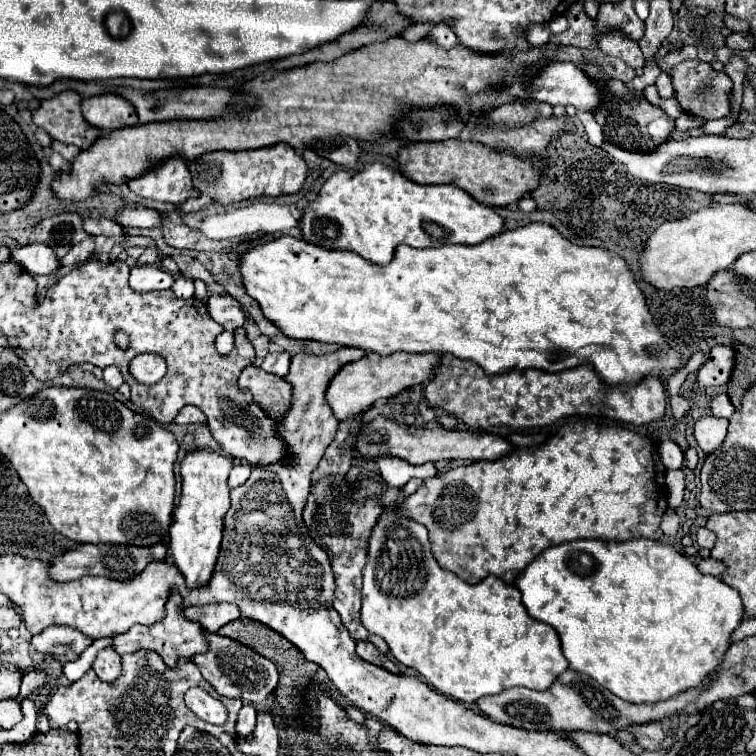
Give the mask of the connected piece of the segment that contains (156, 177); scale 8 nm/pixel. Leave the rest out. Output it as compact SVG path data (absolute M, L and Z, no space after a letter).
M178 156L166 160L164 164L154 168L154 172L128 182L128 188L142 198L172 204L182 204L188 198L196 196L188 166Z

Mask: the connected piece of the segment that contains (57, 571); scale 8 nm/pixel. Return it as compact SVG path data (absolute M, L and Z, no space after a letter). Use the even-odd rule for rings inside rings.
M84 544L84 546L78 546L76 550L68 550L62 556L50 560L52 564L50 576L60 582L68 582L68 580L82 578L82 576L106 576L114 580L132 580L138 574L142 574L148 564L162 562L162 560L166 560L164 544L156 544L152 548L122 546L122 544L110 544L110 546L108 544Z

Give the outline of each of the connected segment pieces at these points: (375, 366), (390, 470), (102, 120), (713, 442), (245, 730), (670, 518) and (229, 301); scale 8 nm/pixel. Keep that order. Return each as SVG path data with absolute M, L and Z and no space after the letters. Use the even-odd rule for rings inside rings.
M368 352L364 358L346 364L336 372L326 388L326 404L332 408L334 416L342 422L350 416L368 410L380 398L392 398L402 390L408 390L416 384L422 384L432 374L434 366L438 364L436 354L408 354L408 352L394 352L390 356L378 356Z
M380 456L377 461L380 468L380 476L384 480L386 486L404 486L410 478L430 478L436 476L438 470L434 468L434 464L420 464L420 466L412 466L406 460L398 460L396 456Z
M102 94L82 100L82 116L88 124L100 130L116 130L124 126L136 126L138 116L130 106L118 104L120 98L114 94Z
M704 416L694 424L694 436L698 442L698 448L708 456L712 454L726 438L728 420L716 418L716 416Z
M244 704L242 710L238 712L238 722L236 722L238 736L250 736L254 728L256 728L256 710L252 704Z
M668 508L666 514L664 514L664 518L662 518L662 532L666 536L674 536L678 532L678 526L680 526L680 520L678 520L676 512Z
M210 296L208 310L210 310L210 316L230 332L244 326L246 322L244 310L232 296Z

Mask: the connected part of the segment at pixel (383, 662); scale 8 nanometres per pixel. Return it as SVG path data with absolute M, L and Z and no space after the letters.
M358 642L358 644L356 644L356 652L358 652L358 656L360 656L362 660L372 662L372 664L376 664L376 666L388 670L388 672L400 674L398 664L392 662L390 658L386 658L386 656L384 656L376 646L374 646L374 644L370 644L370 642Z

